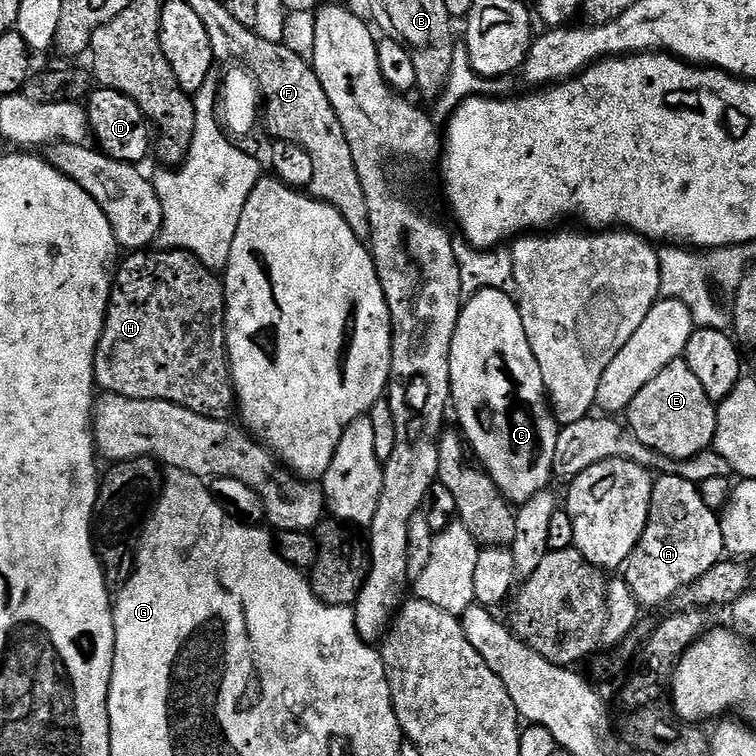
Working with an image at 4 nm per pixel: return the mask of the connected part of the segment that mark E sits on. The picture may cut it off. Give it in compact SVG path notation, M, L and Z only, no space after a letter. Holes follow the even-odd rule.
M684 358L670 362L658 378L650 378L626 413L627 427L650 450L672 459L692 459L709 451L716 442L717 405L702 390L702 383ZM628 419L628 420L627 420Z

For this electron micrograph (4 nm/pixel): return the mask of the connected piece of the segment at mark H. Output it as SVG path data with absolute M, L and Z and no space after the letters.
M136 250L131 253L132 256L128 261L119 265L116 273L116 279L112 282L112 293L108 299L108 313L104 319L104 329L100 335L100 345L96 351L96 383L105 393L114 396L125 396L126 398L138 398L139 400L165 400L166 402L174 402L178 406L182 406L186 410L194 410L194 414L202 414L206 418L214 418L215 420L228 420L230 414L228 411L233 411L236 404L236 387L232 382L232 367L228 365L228 338L225 327L225 311L224 311L224 285L221 277L217 275L211 268L207 268L202 261L197 260L196 257L190 255L188 252L181 252L179 250L159 250L160 252L152 252L156 250Z

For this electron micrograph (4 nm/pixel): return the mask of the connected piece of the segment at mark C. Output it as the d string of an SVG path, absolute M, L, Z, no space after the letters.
M484 288L477 295L467 297L450 350L450 382L454 412L456 408L457 418L464 423L463 439L470 442L473 453L480 455L479 463L499 486L501 494L516 502L536 495L545 487L544 480L553 479L552 455L554 446L558 446L561 425L554 422L544 391L542 370L536 368L534 354L528 350L526 330L520 327L520 313L514 310L511 295Z

